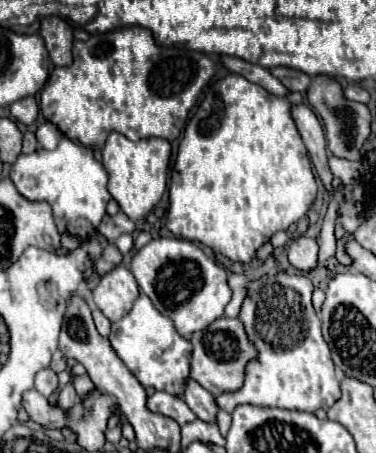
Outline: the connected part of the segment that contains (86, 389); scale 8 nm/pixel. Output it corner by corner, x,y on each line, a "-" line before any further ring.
87,374
75,376
75,378
73,378
73,386
75,386
79,398
87,398
87,394
91,394
91,392
97,390
97,386
91,382
91,378
87,378

